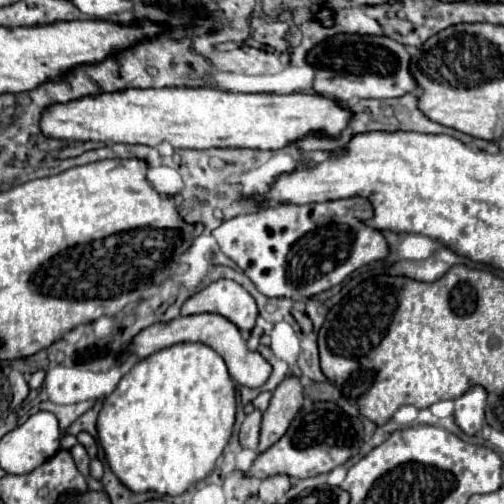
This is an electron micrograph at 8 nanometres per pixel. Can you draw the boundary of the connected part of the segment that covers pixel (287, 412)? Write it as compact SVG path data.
M287 375L273 391L269 407L263 413L259 451L269 449L273 443L277 443L285 435L287 427L291 425L291 421L297 415L297 411L301 409L301 405L303 405L301 379Z

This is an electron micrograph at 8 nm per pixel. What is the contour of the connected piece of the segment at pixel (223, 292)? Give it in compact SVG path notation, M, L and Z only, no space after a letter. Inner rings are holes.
M219 279L191 295L183 307L181 315L195 313L217 313L233 321L243 333L251 333L257 319L255 299L235 281Z

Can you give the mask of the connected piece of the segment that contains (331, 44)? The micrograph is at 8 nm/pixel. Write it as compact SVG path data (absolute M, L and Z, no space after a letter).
M337 33L331 39L317 43L307 53L307 63L315 71L313 89L319 95L335 97L339 101L355 99L387 99L399 97L417 89L415 79L409 73L411 55L401 43L385 35L347 35Z

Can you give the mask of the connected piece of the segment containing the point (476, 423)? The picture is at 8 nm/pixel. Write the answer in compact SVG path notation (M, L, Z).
M479 385L471 387L465 395L455 399L455 421L467 435L481 431L485 423L485 399L487 391Z

